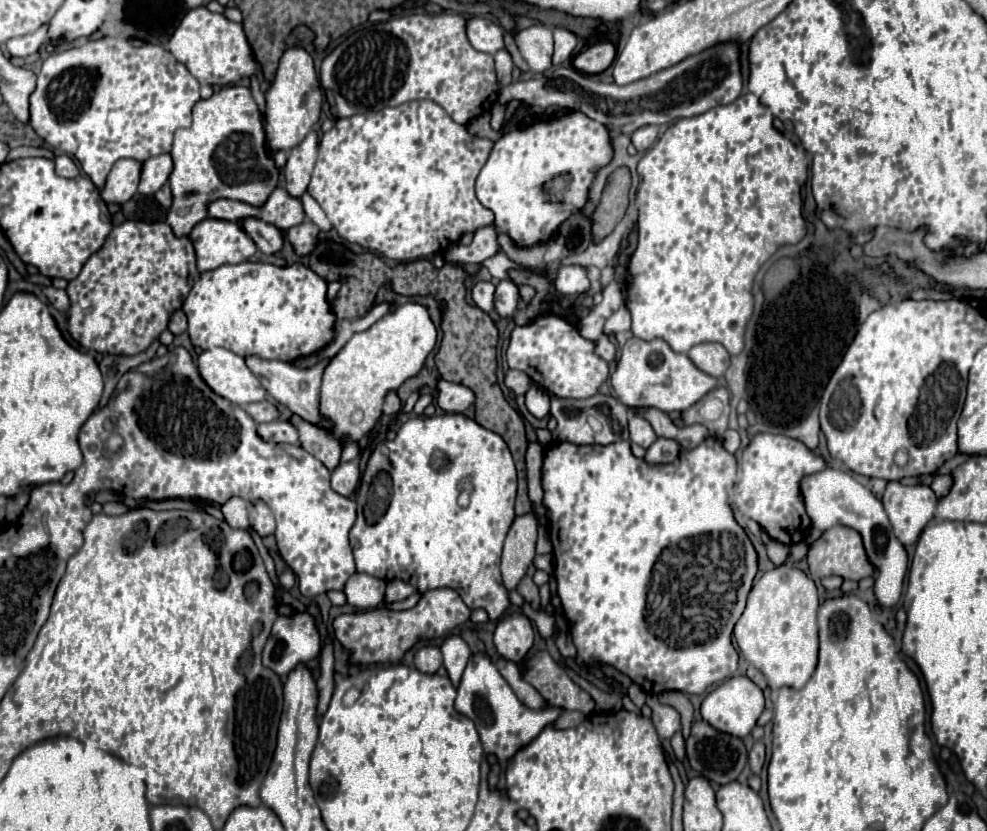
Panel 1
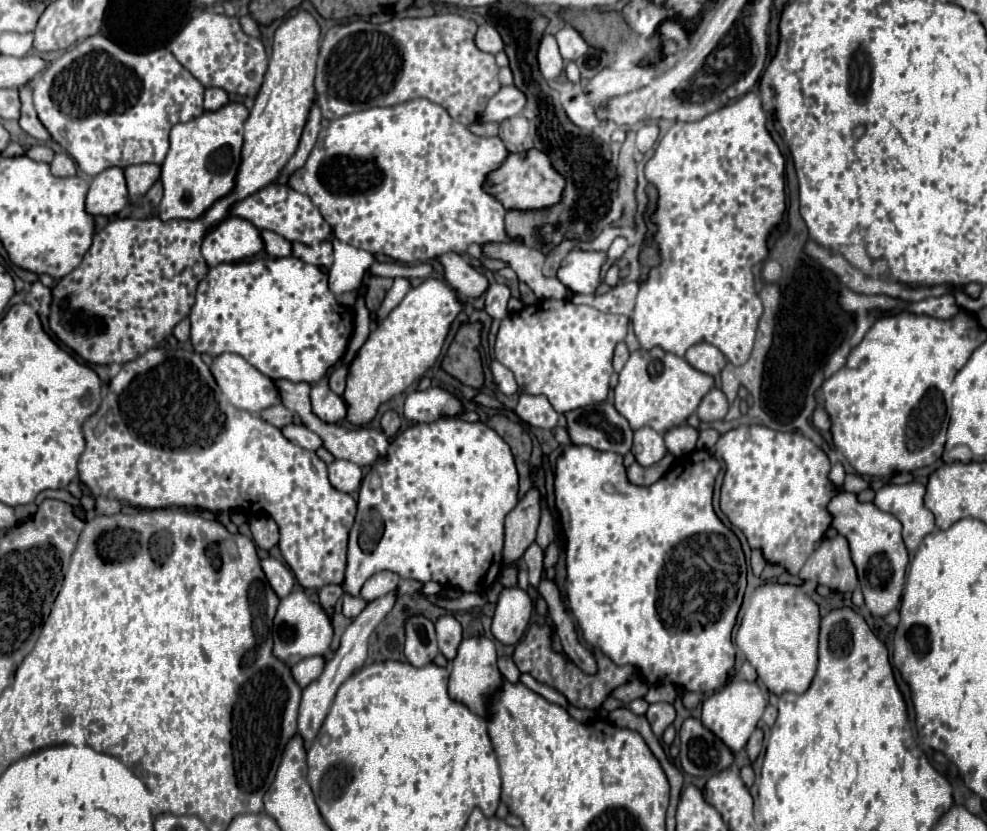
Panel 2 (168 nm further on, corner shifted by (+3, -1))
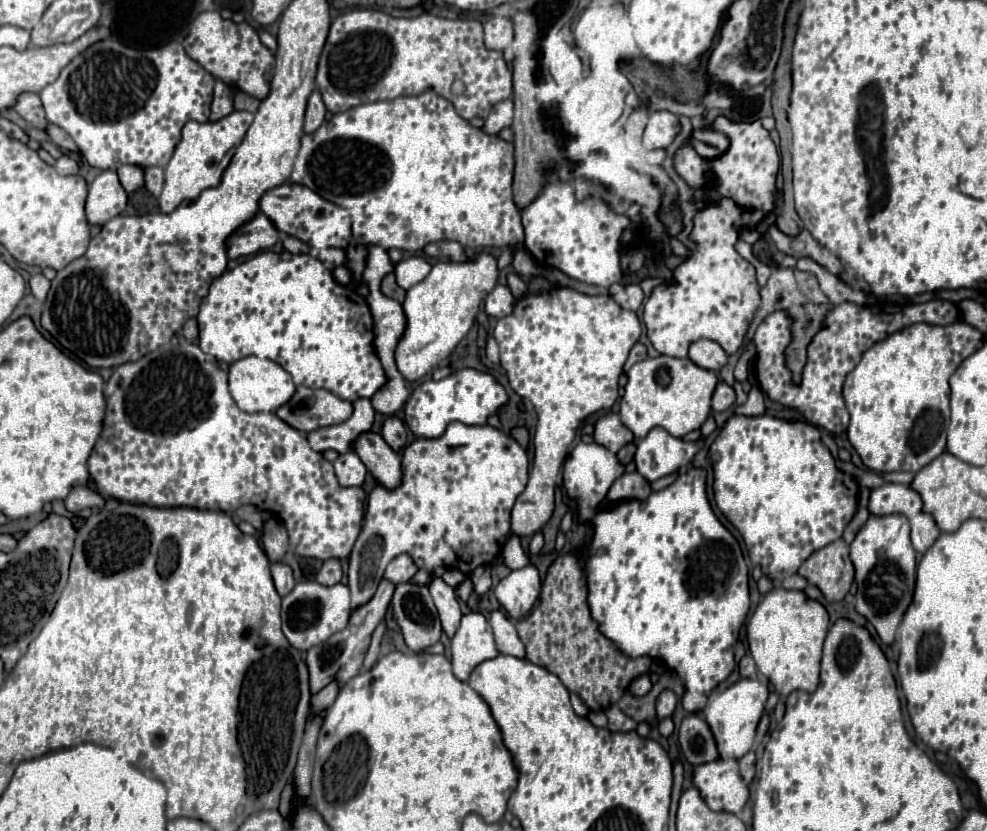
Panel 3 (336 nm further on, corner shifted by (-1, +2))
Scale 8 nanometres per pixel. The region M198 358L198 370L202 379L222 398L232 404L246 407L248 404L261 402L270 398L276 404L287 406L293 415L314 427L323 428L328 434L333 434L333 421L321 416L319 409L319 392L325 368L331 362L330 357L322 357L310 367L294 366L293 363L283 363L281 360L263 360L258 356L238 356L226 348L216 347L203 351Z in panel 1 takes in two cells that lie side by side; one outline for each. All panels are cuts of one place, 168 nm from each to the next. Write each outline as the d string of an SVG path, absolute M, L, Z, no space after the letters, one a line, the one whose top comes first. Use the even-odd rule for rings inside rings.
M222 347L199 355L200 376L222 398L241 407L268 399L266 389L248 368L245 357Z
M258 356L245 357L245 362L254 376L258 377L272 402L287 406L293 415L299 416L299 419L314 424L314 427L323 428L323 431L327 431L328 434L333 434L333 421L321 416L321 409L319 409L322 377L325 368L331 362L330 357L322 357L320 361L310 367L294 366L293 363L283 363L281 360L263 360Z

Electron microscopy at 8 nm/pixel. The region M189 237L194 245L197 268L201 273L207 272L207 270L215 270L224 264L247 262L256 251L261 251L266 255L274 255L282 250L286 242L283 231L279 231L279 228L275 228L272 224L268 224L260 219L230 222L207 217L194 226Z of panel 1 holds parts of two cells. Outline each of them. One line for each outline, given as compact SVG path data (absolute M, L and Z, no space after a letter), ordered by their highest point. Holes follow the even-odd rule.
M207 217L194 226L189 237L201 273L215 270L224 264L247 262L259 251L240 222Z
M245 219L240 223L262 253L274 255L282 250L286 239L285 233L279 228L260 219Z

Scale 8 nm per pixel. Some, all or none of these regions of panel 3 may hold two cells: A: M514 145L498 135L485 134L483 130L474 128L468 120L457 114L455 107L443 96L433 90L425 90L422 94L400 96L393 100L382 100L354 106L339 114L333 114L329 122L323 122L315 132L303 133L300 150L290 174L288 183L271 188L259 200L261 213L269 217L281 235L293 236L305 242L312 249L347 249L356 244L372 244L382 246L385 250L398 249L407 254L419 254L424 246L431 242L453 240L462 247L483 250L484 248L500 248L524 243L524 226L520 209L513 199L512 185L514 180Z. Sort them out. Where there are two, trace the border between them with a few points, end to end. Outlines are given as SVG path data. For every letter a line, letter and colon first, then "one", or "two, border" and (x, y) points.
A: two, border (288, 183), (306, 185), (323, 198), (342, 207), (350, 217), (351, 237), (354, 242)

